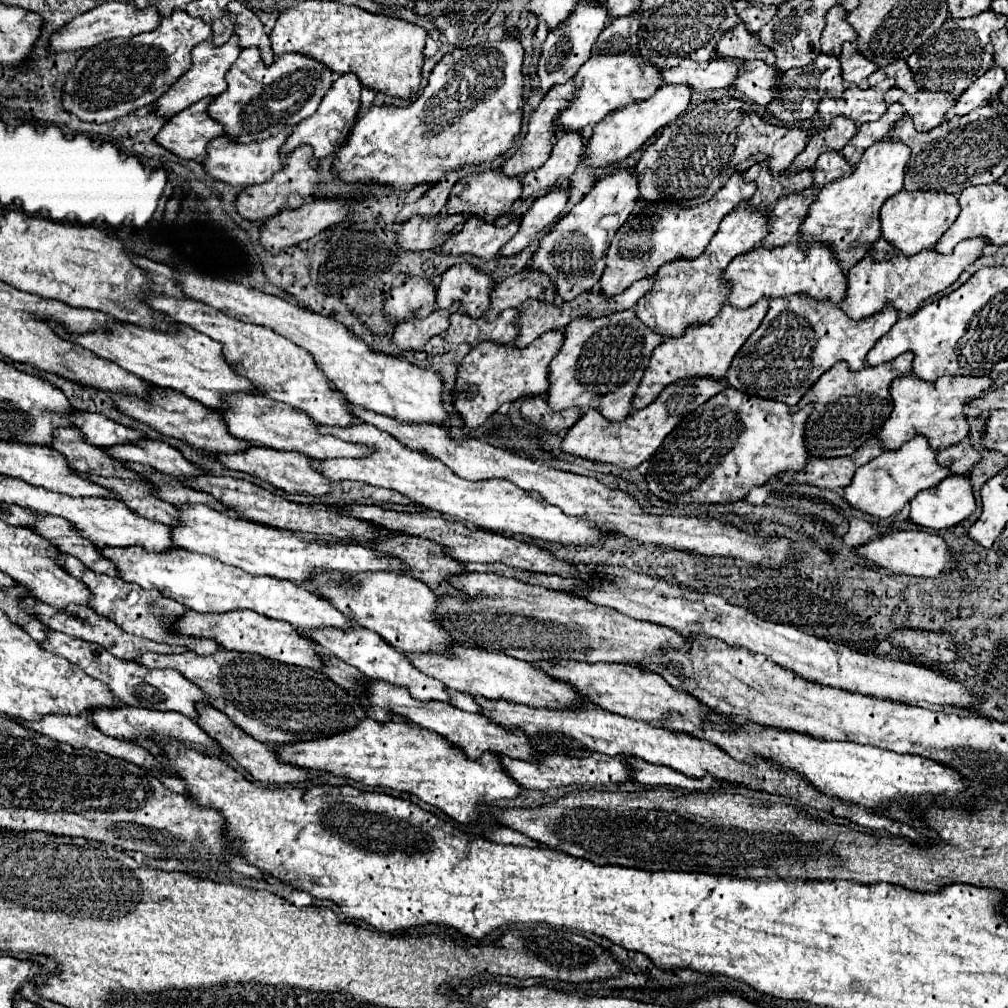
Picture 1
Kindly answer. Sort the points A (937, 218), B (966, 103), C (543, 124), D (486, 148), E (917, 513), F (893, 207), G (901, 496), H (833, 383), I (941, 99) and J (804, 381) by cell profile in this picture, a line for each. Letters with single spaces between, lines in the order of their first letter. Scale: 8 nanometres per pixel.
A F
B
C
D
E
G
H
I
J

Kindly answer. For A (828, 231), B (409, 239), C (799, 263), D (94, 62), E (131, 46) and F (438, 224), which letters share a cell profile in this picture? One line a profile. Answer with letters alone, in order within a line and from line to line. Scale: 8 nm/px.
A
B F
C
D E

